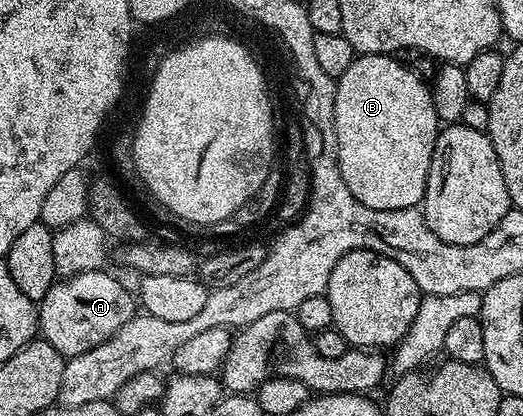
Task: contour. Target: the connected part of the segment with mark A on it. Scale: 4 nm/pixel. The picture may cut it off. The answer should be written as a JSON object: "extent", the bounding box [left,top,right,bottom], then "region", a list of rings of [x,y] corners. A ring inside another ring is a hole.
{"extent":[37,271,137,358],"region":[[[89,271],[88,273],[78,273],[72,277],[64,277],[56,280],[54,285],[49,287],[43,301],[37,305],[37,329],[42,340],[48,341],[63,358],[76,357],[109,339],[120,327],[136,316],[137,301],[131,293],[115,277],[110,277],[107,271]]]}

